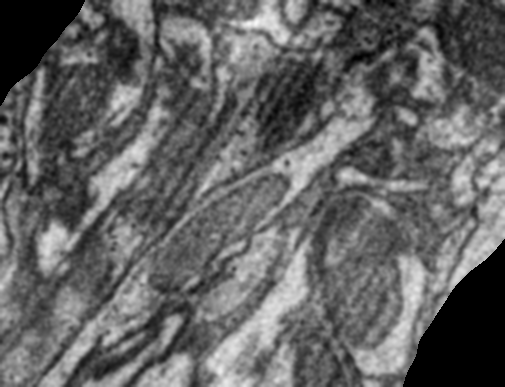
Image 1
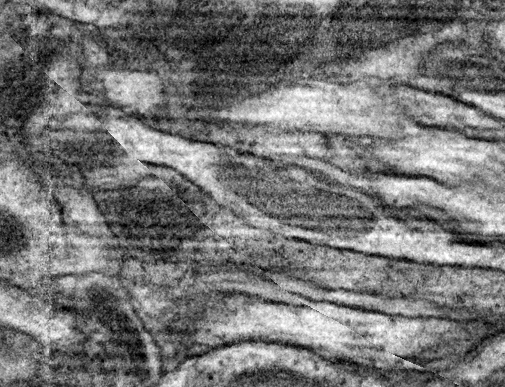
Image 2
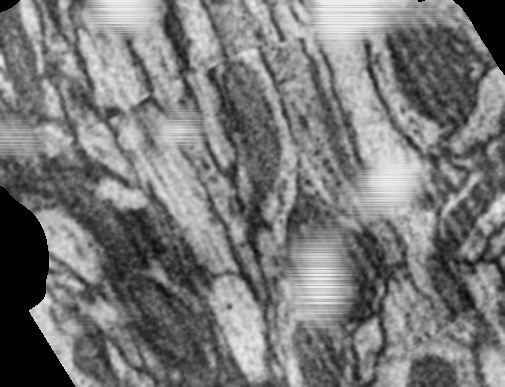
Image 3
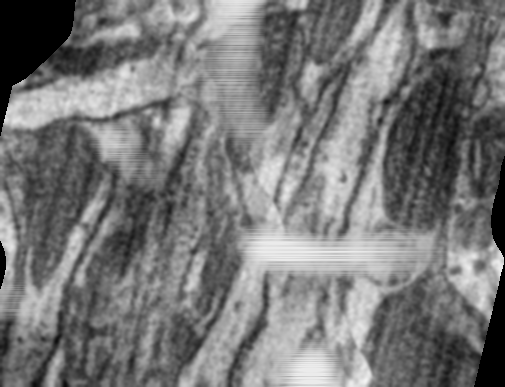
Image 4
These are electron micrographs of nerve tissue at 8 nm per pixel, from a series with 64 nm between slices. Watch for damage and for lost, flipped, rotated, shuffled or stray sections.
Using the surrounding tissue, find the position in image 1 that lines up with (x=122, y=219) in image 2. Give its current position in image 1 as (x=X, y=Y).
(x=309, y=65)

